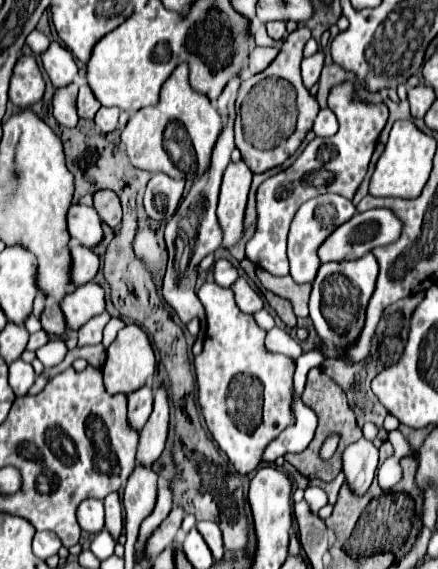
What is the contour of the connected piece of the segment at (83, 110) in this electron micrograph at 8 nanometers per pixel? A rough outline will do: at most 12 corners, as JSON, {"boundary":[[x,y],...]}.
{"boundary":[[82,85],[78,93],[78,115],[94,119],[100,103],[92,89]]}

